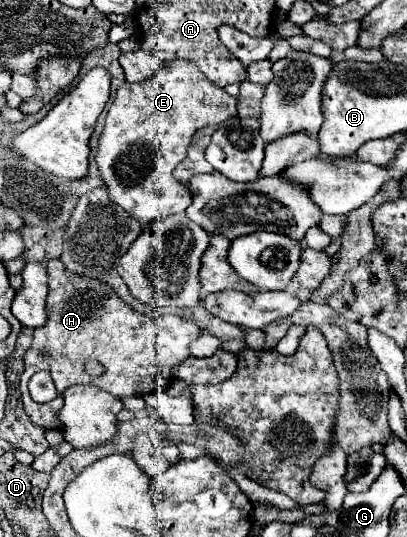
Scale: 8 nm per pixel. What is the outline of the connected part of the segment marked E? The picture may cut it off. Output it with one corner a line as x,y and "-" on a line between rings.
170,60
168,66
158,68
154,76
150,76
144,82
132,84
124,82
118,88
116,100
110,106
104,122
104,130
98,142
96,162
100,166
100,174
104,178
104,184
108,186
110,200
118,206
122,206
130,216
142,222
142,226
152,224
154,220
170,214
184,212
190,202
190,188
178,184
172,176
174,168
186,158
186,148
192,140
192,136
206,126
220,124
236,114
236,98
230,96
224,88
214,86
198,68
194,62
188,60

